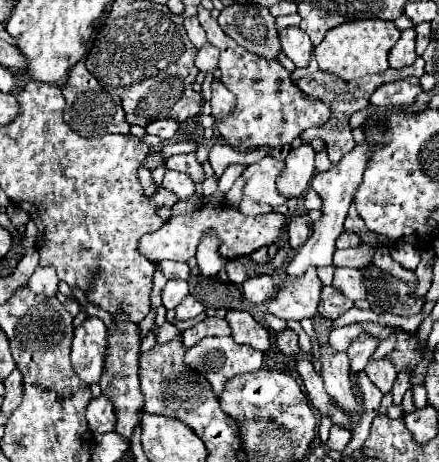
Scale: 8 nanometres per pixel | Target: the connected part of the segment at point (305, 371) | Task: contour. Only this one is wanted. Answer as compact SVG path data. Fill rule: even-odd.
M307 357L297 359L297 371L299 371L301 379L303 379L303 385L305 385L305 391L307 391L307 397L311 401L311 405L321 415L329 415L335 425L349 427L351 425L351 417L345 417L345 413L341 413L341 409L337 409L337 405L331 403L331 397L325 393L323 379L315 373L313 363Z

